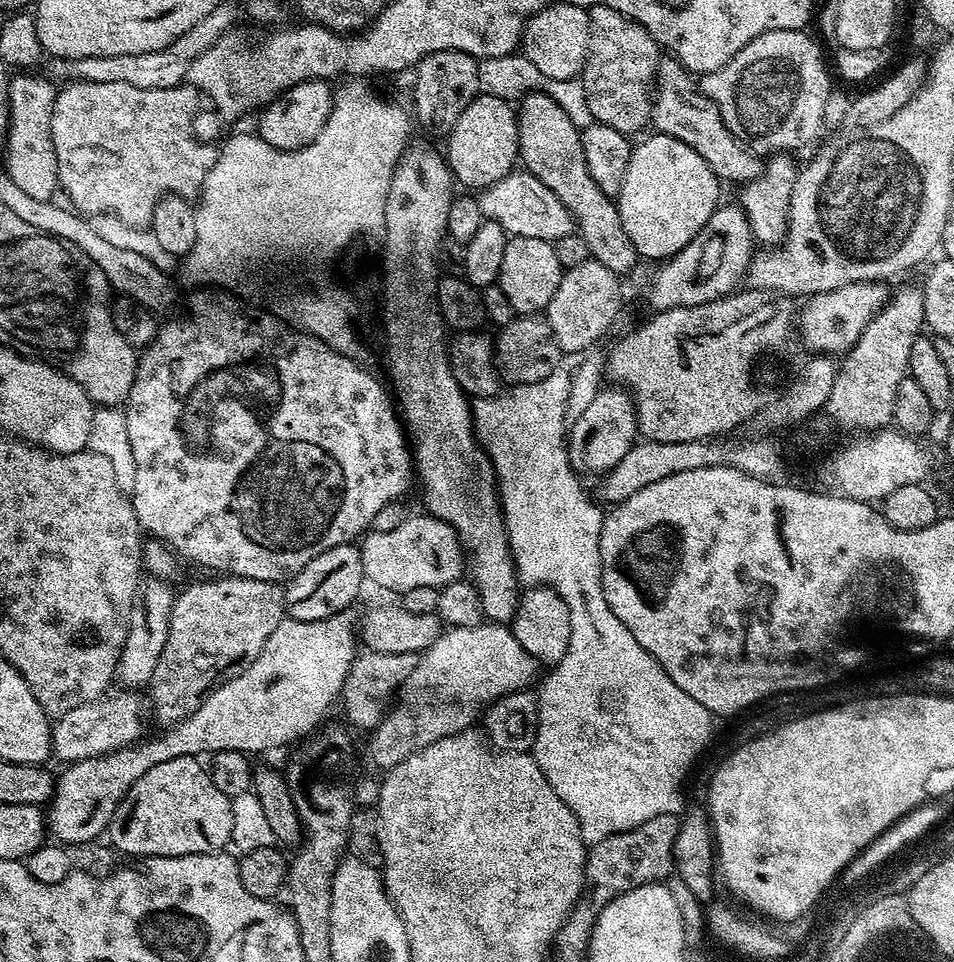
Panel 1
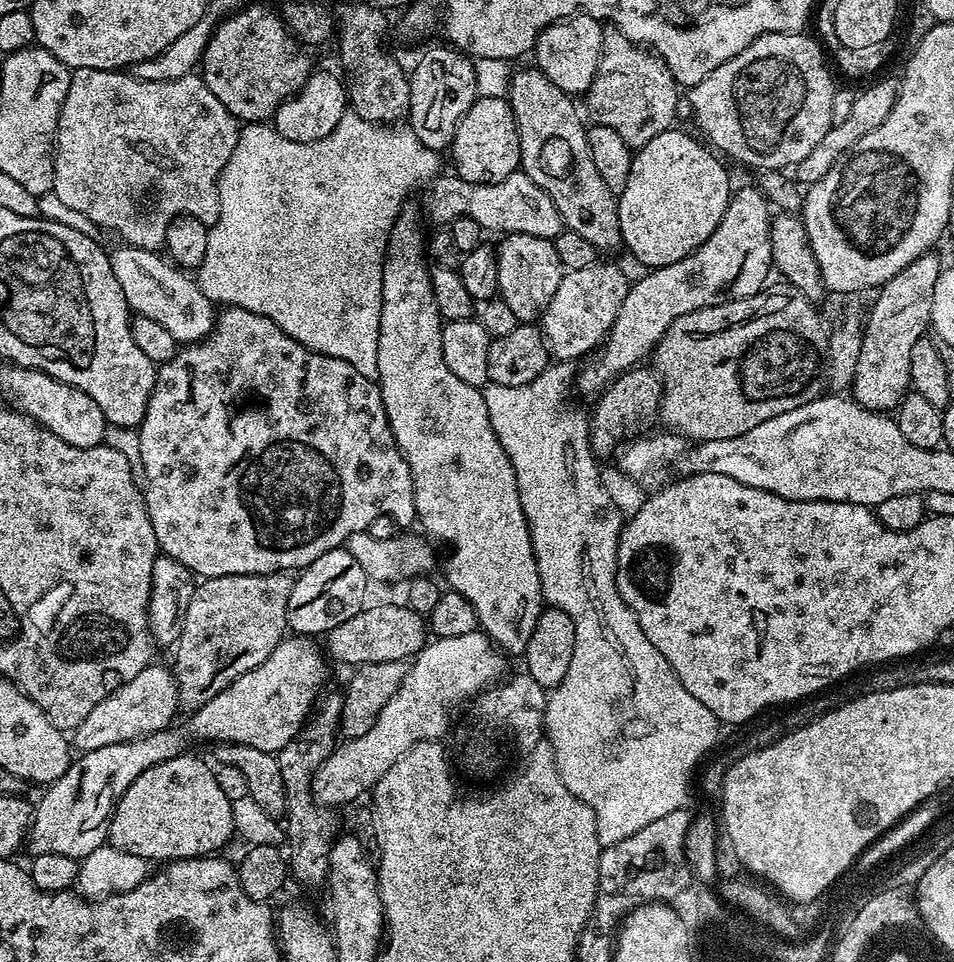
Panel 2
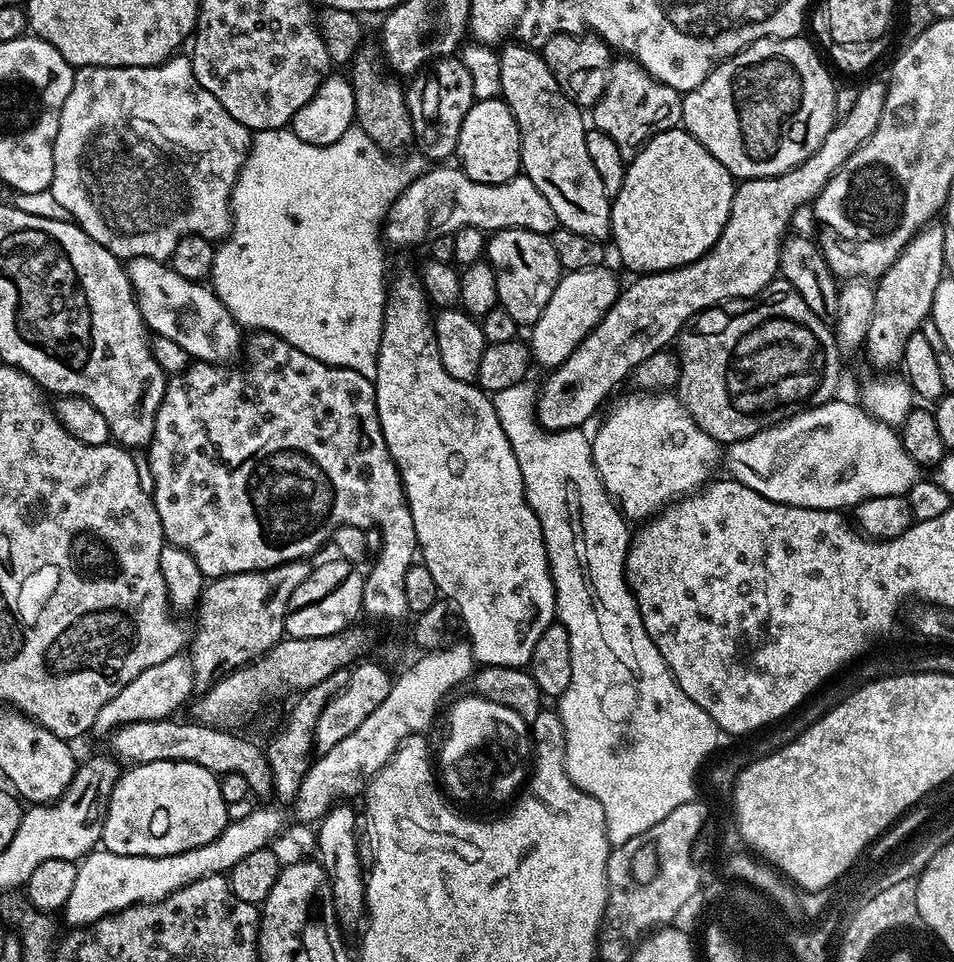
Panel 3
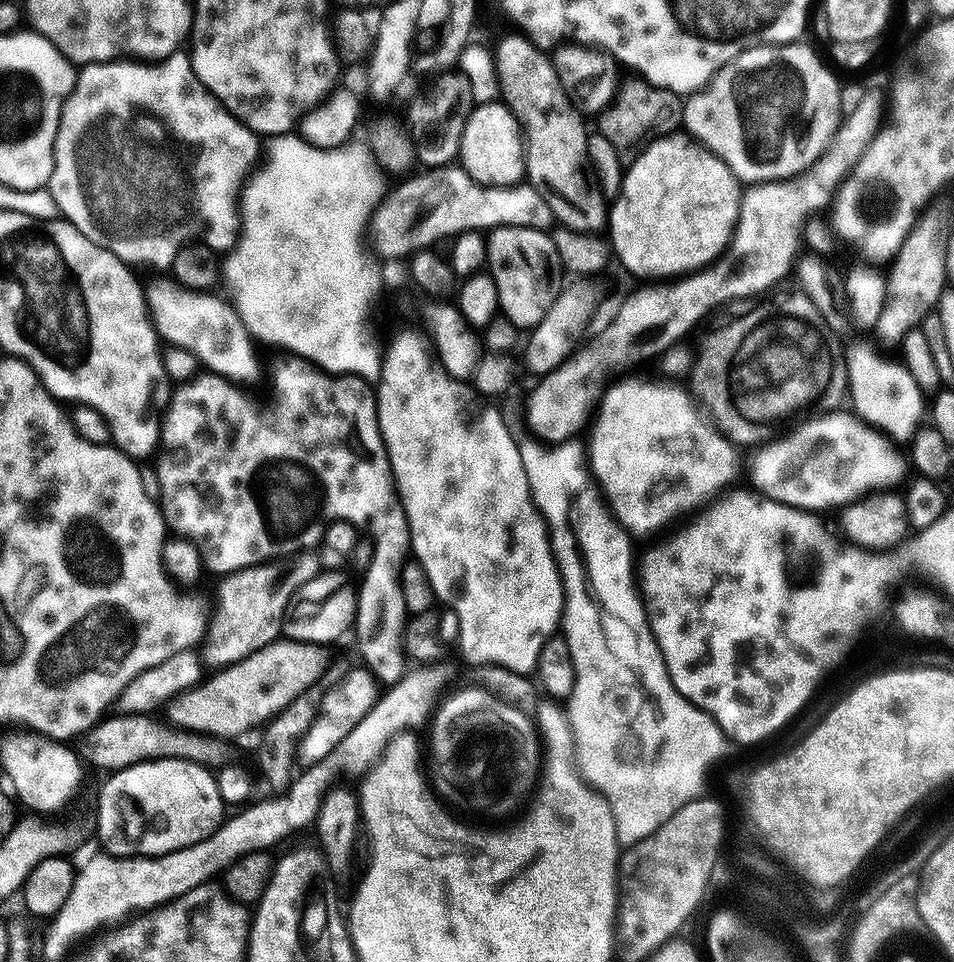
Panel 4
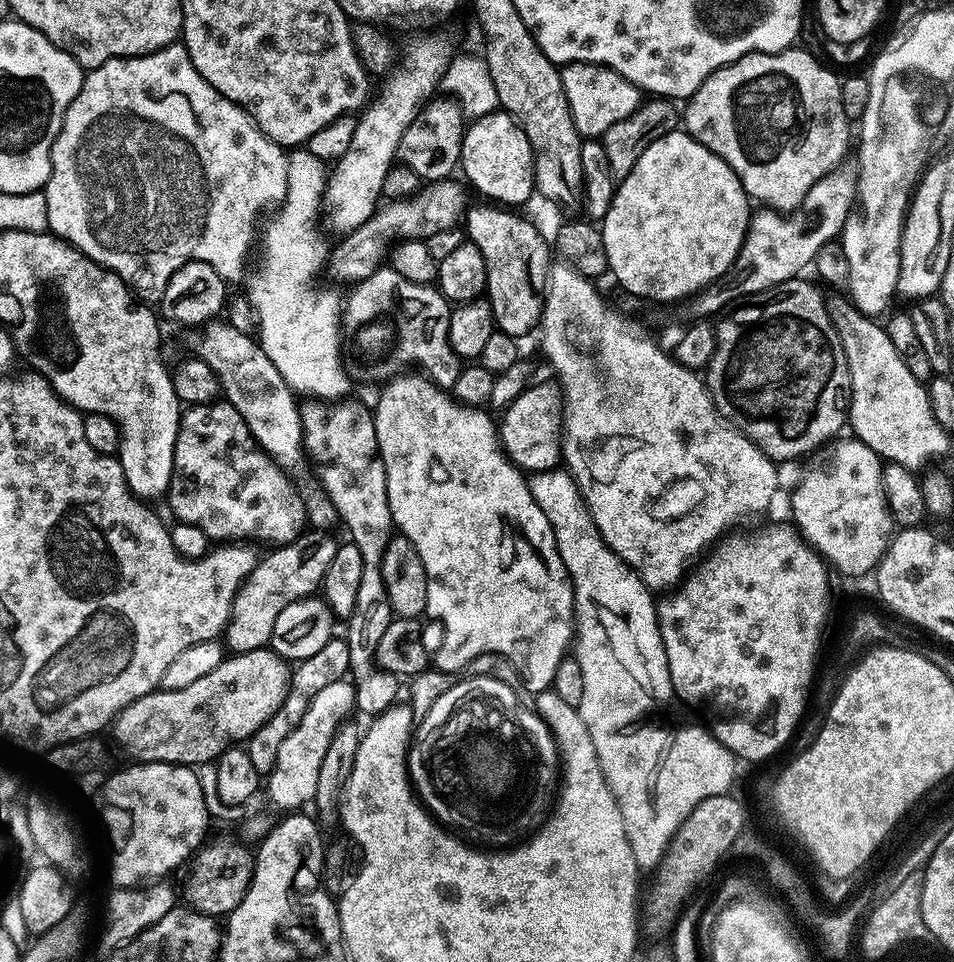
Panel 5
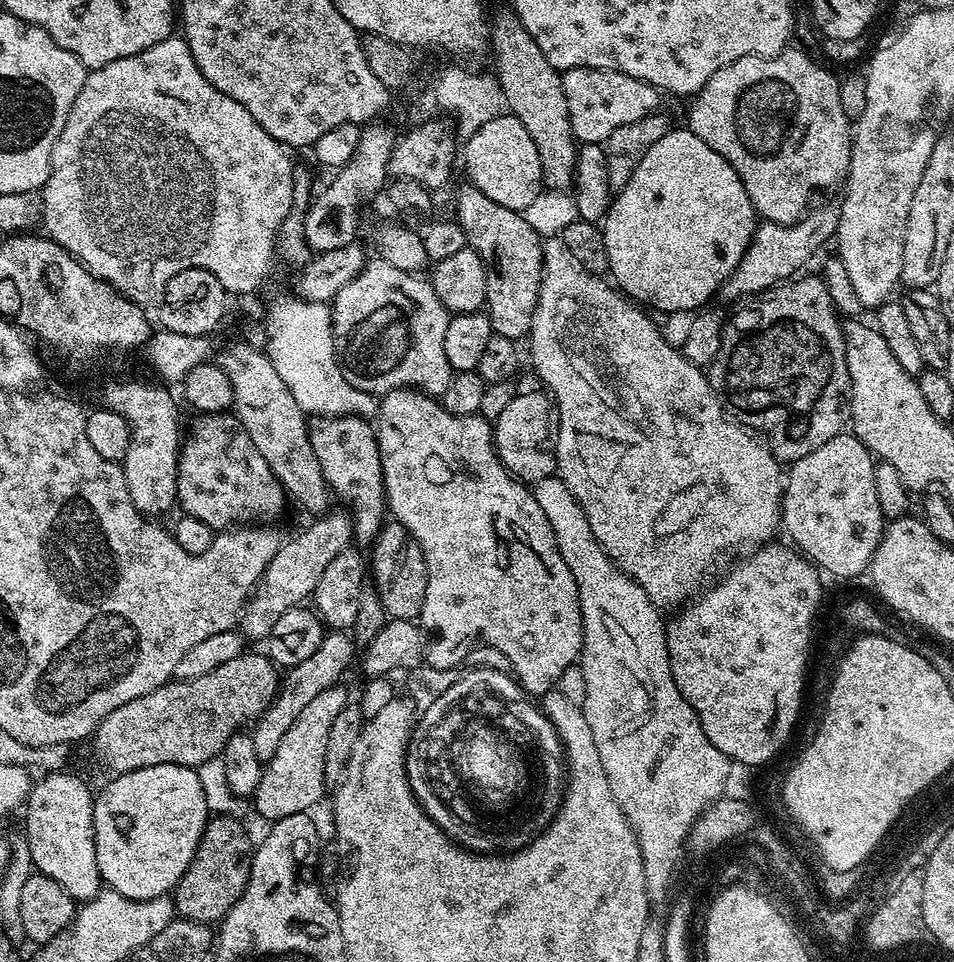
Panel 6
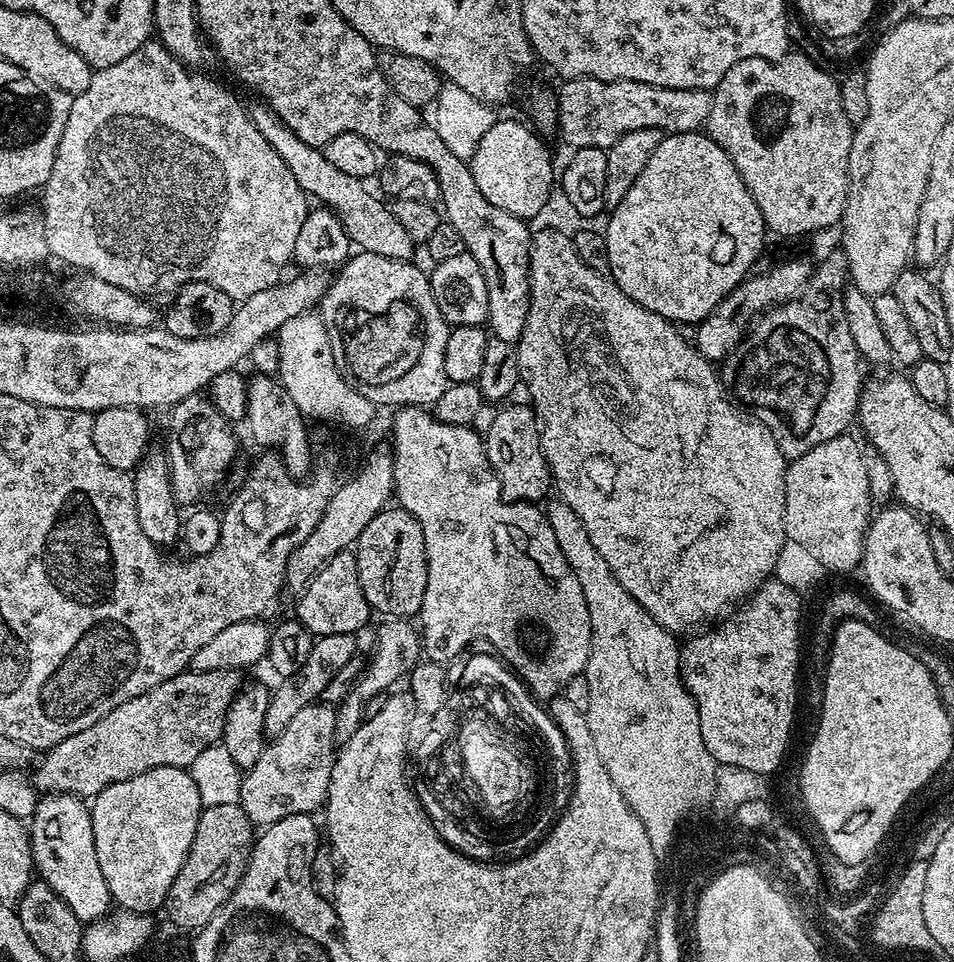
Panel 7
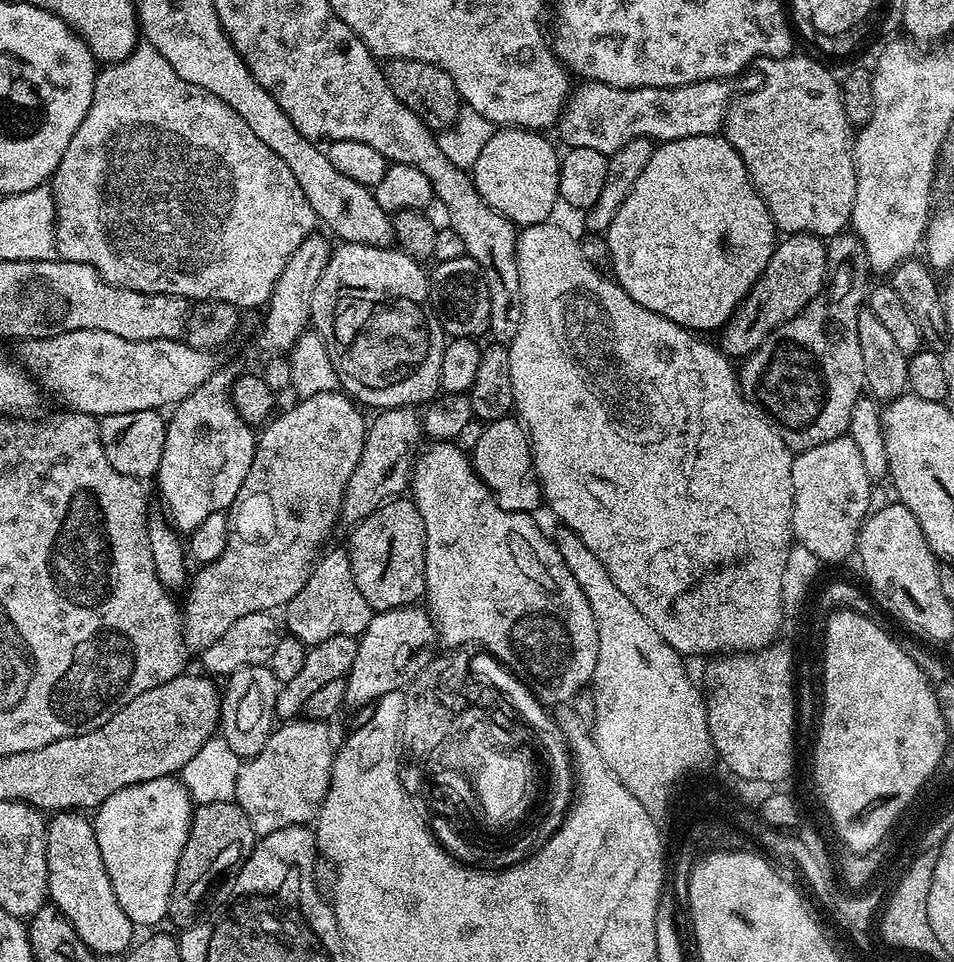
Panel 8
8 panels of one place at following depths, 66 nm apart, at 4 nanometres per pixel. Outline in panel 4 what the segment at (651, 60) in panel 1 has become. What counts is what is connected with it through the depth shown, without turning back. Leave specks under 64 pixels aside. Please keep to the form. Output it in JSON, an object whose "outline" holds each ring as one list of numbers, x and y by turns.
{"outline":[[632,78,629,84,621,83,619,85,615,100,603,112,599,113,598,120,600,120,600,124,598,124,599,132,609,140,610,146,616,148,620,163,627,166,640,155,642,151,641,146,651,144,659,136,673,135,683,125,684,100,679,92,671,92,665,88,648,84,642,79]]}

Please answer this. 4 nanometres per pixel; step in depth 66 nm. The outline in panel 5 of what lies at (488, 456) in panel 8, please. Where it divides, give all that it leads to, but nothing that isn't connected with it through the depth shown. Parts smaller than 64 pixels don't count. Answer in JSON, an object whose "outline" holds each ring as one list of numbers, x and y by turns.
{"outline":[[530,383,503,409,504,421,498,424,500,442,509,460,528,474,555,469,562,460,564,393,559,383,551,383]]}

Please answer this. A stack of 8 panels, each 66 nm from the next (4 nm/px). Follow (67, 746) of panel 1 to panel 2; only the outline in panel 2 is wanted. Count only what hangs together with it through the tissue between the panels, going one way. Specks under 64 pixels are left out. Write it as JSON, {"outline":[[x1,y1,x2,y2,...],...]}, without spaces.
{"outline":[[153,662,139,672,130,682,114,690,71,733,70,740,77,744,80,752,98,750,101,746,114,746,118,742,137,740,140,736,149,736,169,727,178,713,176,677,171,667,163,668,159,662]]}

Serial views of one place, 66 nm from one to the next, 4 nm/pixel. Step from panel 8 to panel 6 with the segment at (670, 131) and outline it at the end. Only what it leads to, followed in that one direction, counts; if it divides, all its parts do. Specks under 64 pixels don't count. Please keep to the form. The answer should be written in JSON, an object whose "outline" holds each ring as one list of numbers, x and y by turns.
{"outline":[[572,68,563,73,566,106,570,110,570,126,572,133,580,144,603,145,604,141,618,130,618,126,628,126,630,122,638,122,642,118,653,115,662,99,660,89,653,84,642,82,638,78,628,76,624,72,615,72,613,68]]}

